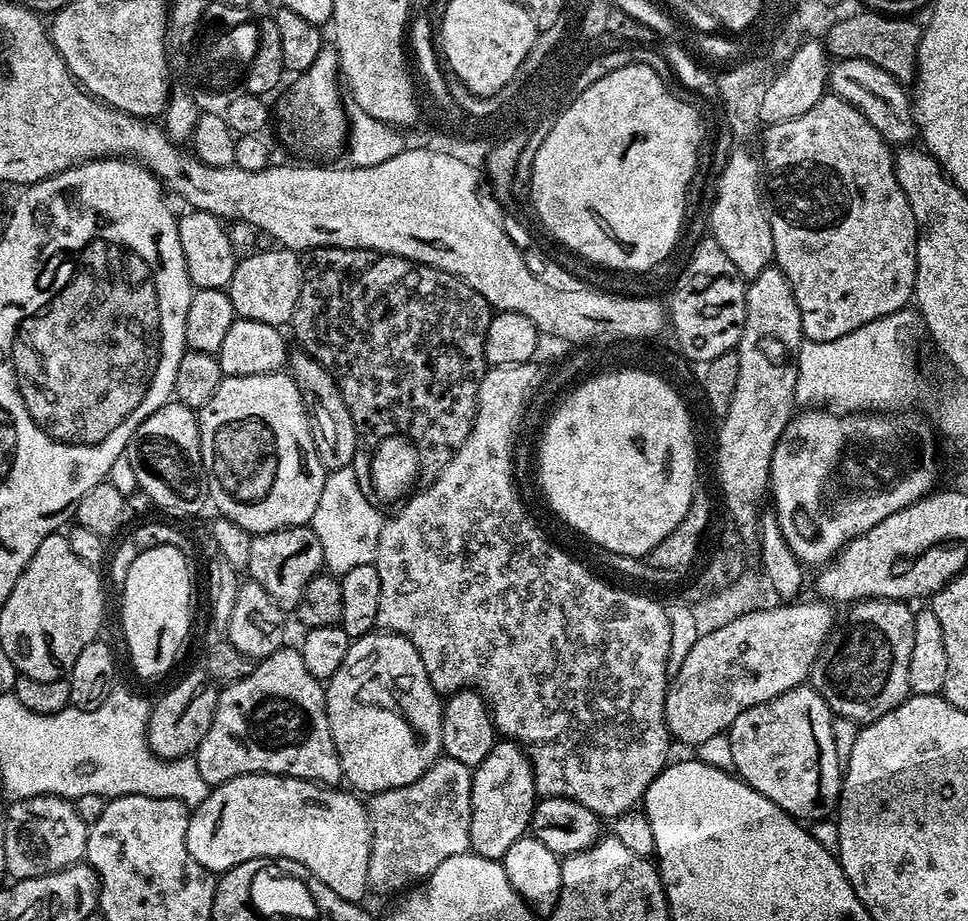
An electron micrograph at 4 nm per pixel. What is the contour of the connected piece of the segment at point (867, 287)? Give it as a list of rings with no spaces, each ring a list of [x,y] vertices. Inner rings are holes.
[[[825,94],[804,114],[790,121],[767,125],[763,131],[762,192],[766,197],[766,211],[774,238],[774,264],[782,270],[782,274],[786,274],[790,290],[794,290],[794,302],[798,302],[802,318],[803,339],[830,342],[859,328],[866,328],[878,318],[901,311],[907,305],[904,303],[913,299],[916,290],[916,219],[914,210],[910,210],[910,202],[906,202],[906,194],[902,194],[902,186],[898,186],[894,152],[888,141],[878,134],[878,130],[874,130],[874,126],[870,126],[870,122],[866,122],[864,115],[854,105],[831,94]]]

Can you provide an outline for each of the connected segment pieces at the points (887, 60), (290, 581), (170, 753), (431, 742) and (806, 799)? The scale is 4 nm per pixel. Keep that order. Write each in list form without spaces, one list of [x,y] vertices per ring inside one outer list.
[[[856,10],[853,16],[848,14],[843,19],[844,53],[840,55],[839,59],[862,58],[866,62],[874,62],[874,66],[882,66],[882,70],[886,70],[896,81],[905,86],[911,85],[915,81],[916,55],[918,54],[918,46],[922,35],[921,25],[916,25],[915,19],[902,16],[884,16],[881,12],[870,12],[867,10]]]
[[[301,526],[253,535],[246,572],[258,582],[258,586],[262,586],[262,590],[266,590],[266,594],[270,594],[278,607],[295,610],[302,598],[302,590],[306,590],[306,582],[321,575],[324,567],[322,542],[318,542],[318,534],[314,534],[311,527]]]
[[[199,671],[182,677],[160,701],[151,705],[146,733],[147,745],[163,760],[191,757],[210,730],[220,688],[207,671]]]
[[[373,630],[348,645],[348,666],[364,660],[364,794],[406,786],[442,755],[441,693],[434,690],[418,650],[397,632]]]
[[[811,686],[791,688],[770,702],[742,710],[726,733],[735,775],[801,822],[829,819],[840,803],[842,779],[834,754],[833,715]]]

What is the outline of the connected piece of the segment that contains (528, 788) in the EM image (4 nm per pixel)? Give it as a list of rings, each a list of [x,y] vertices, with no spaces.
[[[497,739],[472,773],[471,851],[482,858],[503,861],[506,850],[529,831],[538,793],[530,758],[514,740]]]

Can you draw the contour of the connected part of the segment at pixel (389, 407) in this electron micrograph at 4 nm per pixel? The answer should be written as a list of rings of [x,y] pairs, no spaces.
[[[314,248],[307,253],[302,267],[304,280],[300,284],[290,329],[292,328],[297,342],[300,343],[297,345],[334,378],[350,412],[356,412],[356,416],[364,416],[364,424],[370,429],[373,437],[376,435],[380,440],[388,440],[391,436],[405,436],[420,447],[424,456],[430,455],[432,448],[460,448],[474,426],[478,388],[484,377],[484,369],[489,367],[489,362],[484,356],[484,343],[486,330],[490,330],[494,309],[486,302],[486,298],[482,298],[482,294],[478,294],[478,290],[471,288],[465,280],[460,280],[441,268],[431,268],[429,264],[415,264],[412,260],[401,256],[388,256],[385,252],[371,252],[369,248]]]

